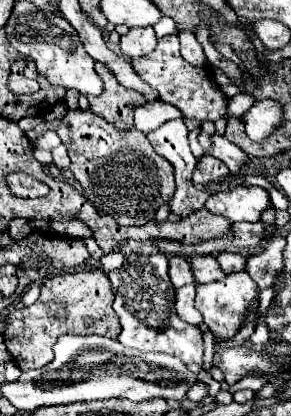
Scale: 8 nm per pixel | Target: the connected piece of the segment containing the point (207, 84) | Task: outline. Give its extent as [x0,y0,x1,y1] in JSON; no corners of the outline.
[132,34,228,122]

